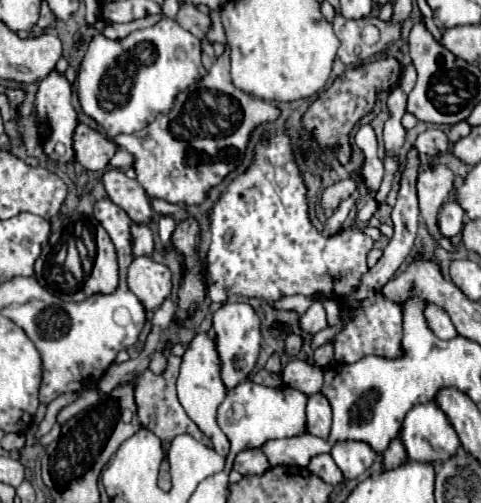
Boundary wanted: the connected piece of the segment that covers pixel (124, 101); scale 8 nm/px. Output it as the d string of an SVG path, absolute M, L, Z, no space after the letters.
M163 17L153 27L133 31L117 41L107 39L105 35L95 35L77 73L77 95L85 115L93 117L109 137L115 137L119 133L141 131L141 127L147 127L159 113L169 113L177 93L197 83L205 73L207 71L201 63L201 41L177 21Z

